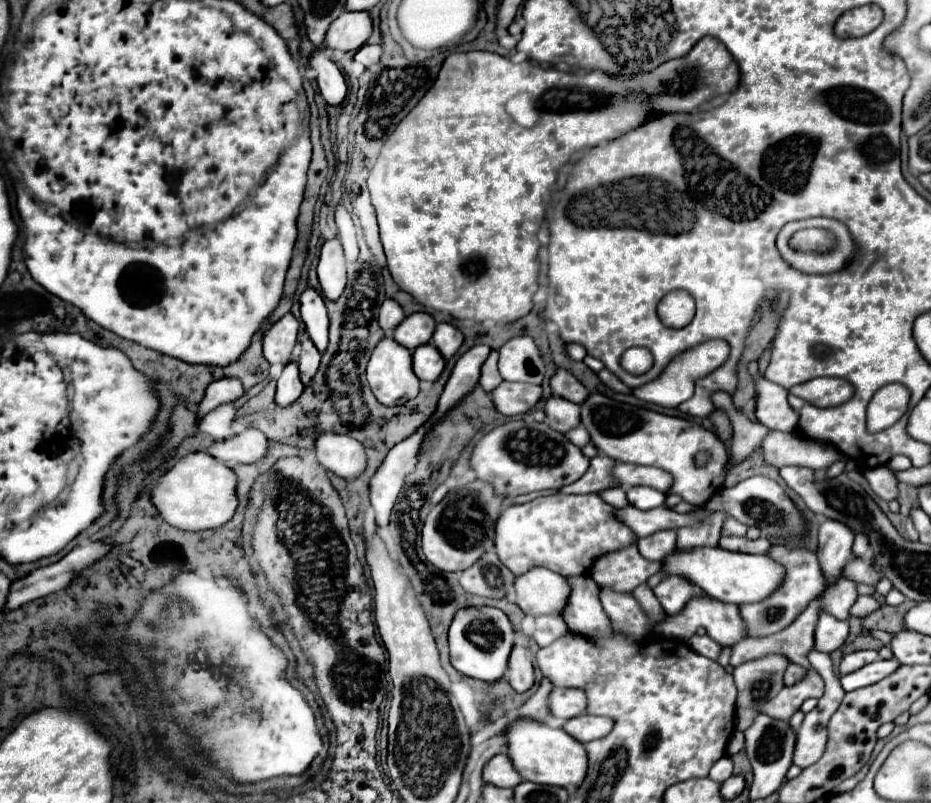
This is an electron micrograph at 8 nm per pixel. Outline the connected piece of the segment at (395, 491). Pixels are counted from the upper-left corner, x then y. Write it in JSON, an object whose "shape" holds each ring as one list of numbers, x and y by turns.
{"shape":[[419,429,415,435,409,435,407,439,393,445,383,459,381,467,375,471,375,475,369,481,369,495,371,505,377,515,377,525,385,527,389,523,391,509,395,505,395,499,401,491,403,479,411,469,415,469,415,449,419,449,419,441,423,441,425,429]]}

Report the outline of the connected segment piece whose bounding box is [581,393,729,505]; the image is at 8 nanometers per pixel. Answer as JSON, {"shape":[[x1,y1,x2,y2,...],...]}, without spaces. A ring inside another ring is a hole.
{"shape":[[593,393,581,405,581,425,589,431,591,443,597,447,597,451,611,457,613,461,653,465,671,473,673,485,669,493,683,497,683,501,687,503,703,505,713,493,717,493,717,489,723,487,723,467,729,459,725,445,715,433,703,429,693,421,631,407,625,403,617,403,601,393],[703,449,711,451,711,461,705,467,697,467,693,459,695,453]]}

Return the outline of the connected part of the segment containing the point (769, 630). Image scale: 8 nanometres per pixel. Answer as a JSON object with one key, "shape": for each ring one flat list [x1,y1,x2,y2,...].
{"shape":[[775,543,767,549,765,555,785,567,785,577,783,577,783,583,767,599,763,599,759,603,739,605,739,615,747,625,747,637,767,637,767,635,783,631,825,589,825,581,823,581,819,563,817,563,817,555,813,551,809,551,801,545,787,545,787,543,779,545,779,543]]}

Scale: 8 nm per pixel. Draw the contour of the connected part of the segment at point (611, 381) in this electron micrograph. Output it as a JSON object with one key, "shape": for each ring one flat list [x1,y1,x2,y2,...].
{"shape":[[601,369,597,375,599,375,599,379,601,379,607,387,611,387,611,389,617,391,617,393,629,393,629,391,631,391,631,389,629,389,627,385,623,385,609,369]]}

